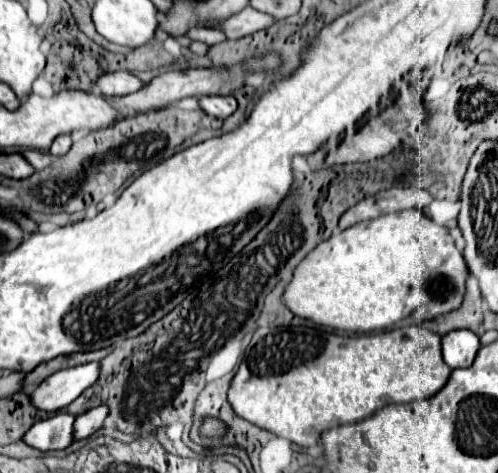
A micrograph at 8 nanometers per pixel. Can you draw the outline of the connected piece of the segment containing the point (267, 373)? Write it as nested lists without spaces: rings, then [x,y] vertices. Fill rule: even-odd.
[[[417,324],[365,336],[337,336],[303,326],[257,328],[231,380],[227,400],[237,416],[307,448],[317,446],[321,432],[327,428],[359,422],[391,402],[413,402],[437,394],[449,380],[449,372],[441,358],[441,336]]]

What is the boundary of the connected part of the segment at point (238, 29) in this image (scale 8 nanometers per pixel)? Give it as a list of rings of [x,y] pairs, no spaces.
[[[245,8],[239,14],[235,14],[229,20],[225,20],[219,28],[225,30],[227,38],[237,40],[237,38],[249,36],[249,34],[255,34],[259,30],[265,30],[265,28],[273,26],[273,22],[275,22],[273,16],[263,14],[263,12],[255,10],[255,8]]]

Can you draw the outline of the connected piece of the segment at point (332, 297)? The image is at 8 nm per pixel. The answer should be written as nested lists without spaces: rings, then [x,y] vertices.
[[[403,210],[359,222],[317,244],[295,268],[291,282],[285,286],[283,302],[295,316],[321,326],[345,332],[377,332],[373,330],[373,322],[391,322],[393,326],[411,316],[419,306],[423,306],[425,320],[459,308],[465,294],[465,268],[465,260],[447,228],[429,220],[421,210]]]

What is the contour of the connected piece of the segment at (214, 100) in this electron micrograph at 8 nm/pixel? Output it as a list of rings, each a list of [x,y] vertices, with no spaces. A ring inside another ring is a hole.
[[[203,96],[199,106],[215,118],[229,118],[237,110],[237,100],[233,96]]]

